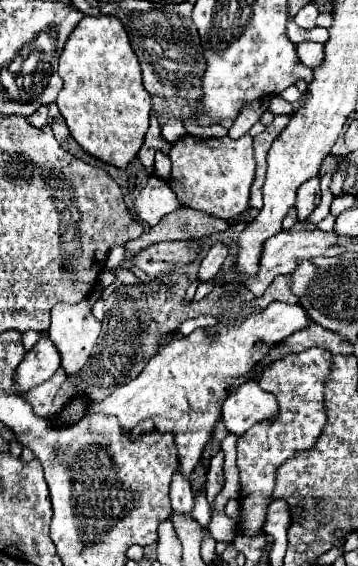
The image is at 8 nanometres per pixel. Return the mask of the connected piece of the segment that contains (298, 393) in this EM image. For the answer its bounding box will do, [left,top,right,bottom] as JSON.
[238,347,332,537]

